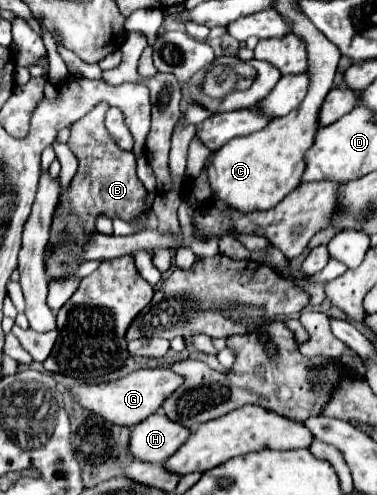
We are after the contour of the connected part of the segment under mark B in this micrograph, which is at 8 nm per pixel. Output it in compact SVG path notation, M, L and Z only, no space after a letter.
M97 104L87 116L71 126L67 146L79 158L79 170L73 176L69 190L59 196L59 204L53 212L49 250L45 258L45 272L49 280L61 280L77 272L77 268L83 264L79 254L81 246L85 246L89 234L95 232L95 220L99 216L131 222L143 212L147 190L135 174L135 154L121 150L113 142L113 136L105 130L107 110L109 106Z

